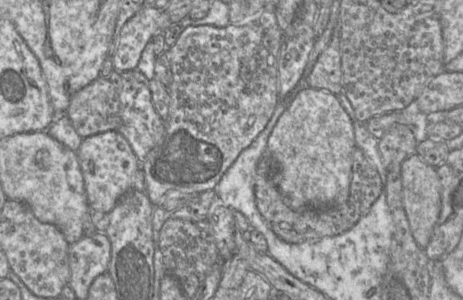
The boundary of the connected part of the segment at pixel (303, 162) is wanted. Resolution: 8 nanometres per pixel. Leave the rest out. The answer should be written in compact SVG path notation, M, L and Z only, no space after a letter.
M304 88L275 124L266 156L275 164L275 183L289 207L329 208L345 203L349 197L355 147L353 123L337 96L329 91Z

